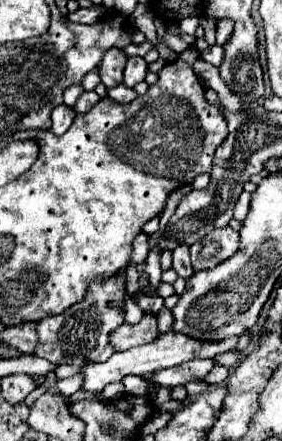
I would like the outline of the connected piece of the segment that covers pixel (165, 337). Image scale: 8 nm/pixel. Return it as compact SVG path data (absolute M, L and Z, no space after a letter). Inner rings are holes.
M168 332L168 334L162 334L160 338L156 338L154 342L146 344L146 346L130 348L130 350L124 350L124 352L114 352L110 356L110 360L104 362L104 364L90 364L90 366L86 366L82 370L82 374L84 374L84 388L82 390L100 392L106 384L118 382L118 380L122 380L128 374L146 376L146 374L152 374L152 372L158 372L158 370L164 370L164 368L170 368L170 366L178 366L182 362L190 362L194 358L214 358L216 354L232 350L236 344L238 344L238 336L224 338L224 340L218 340L218 342L198 342L198 340L190 338L190 336Z

